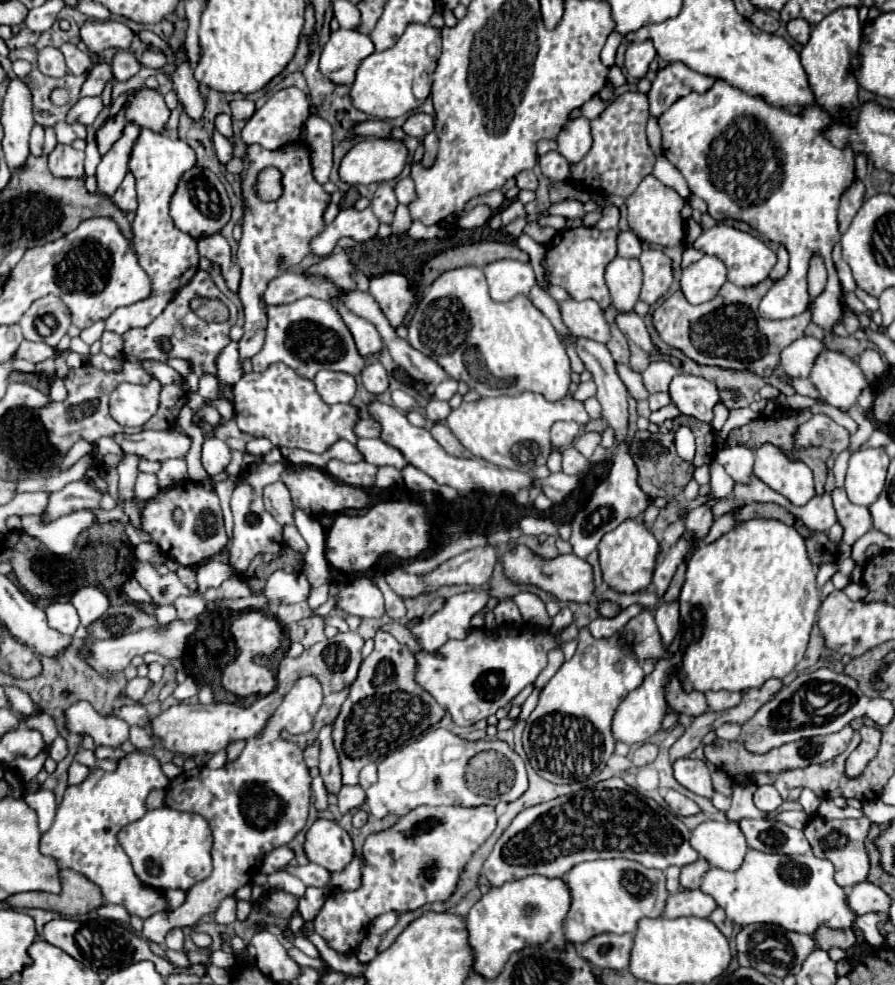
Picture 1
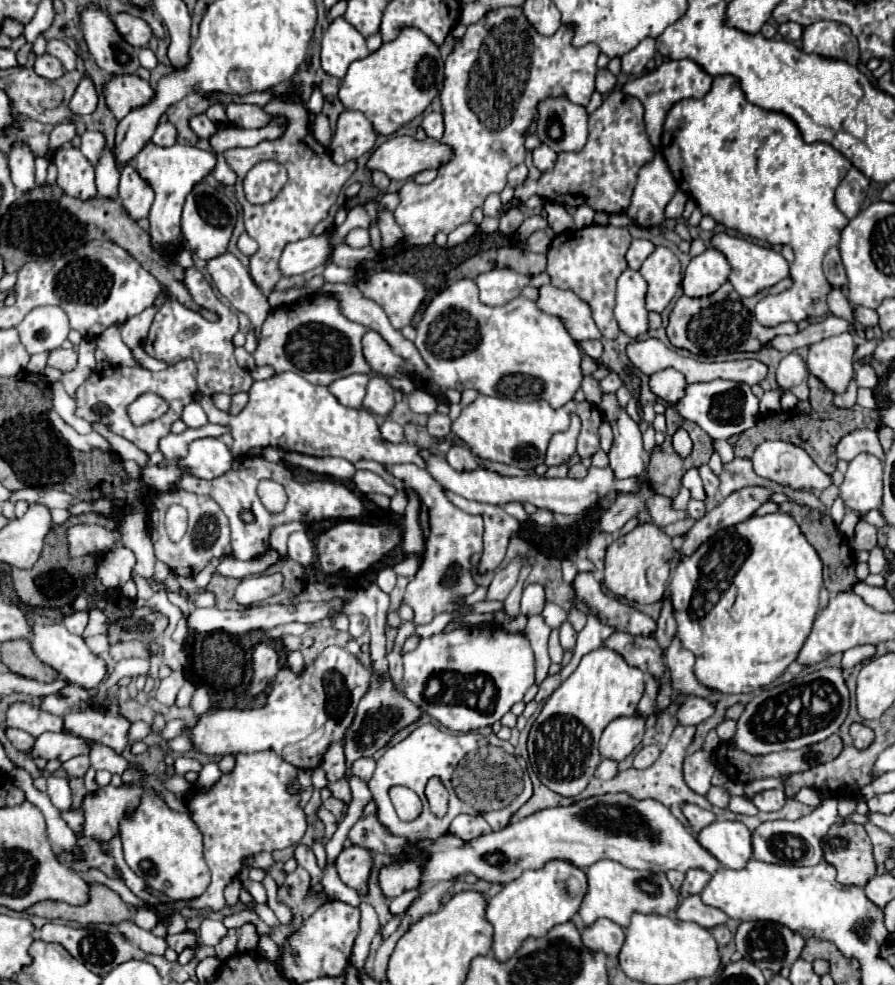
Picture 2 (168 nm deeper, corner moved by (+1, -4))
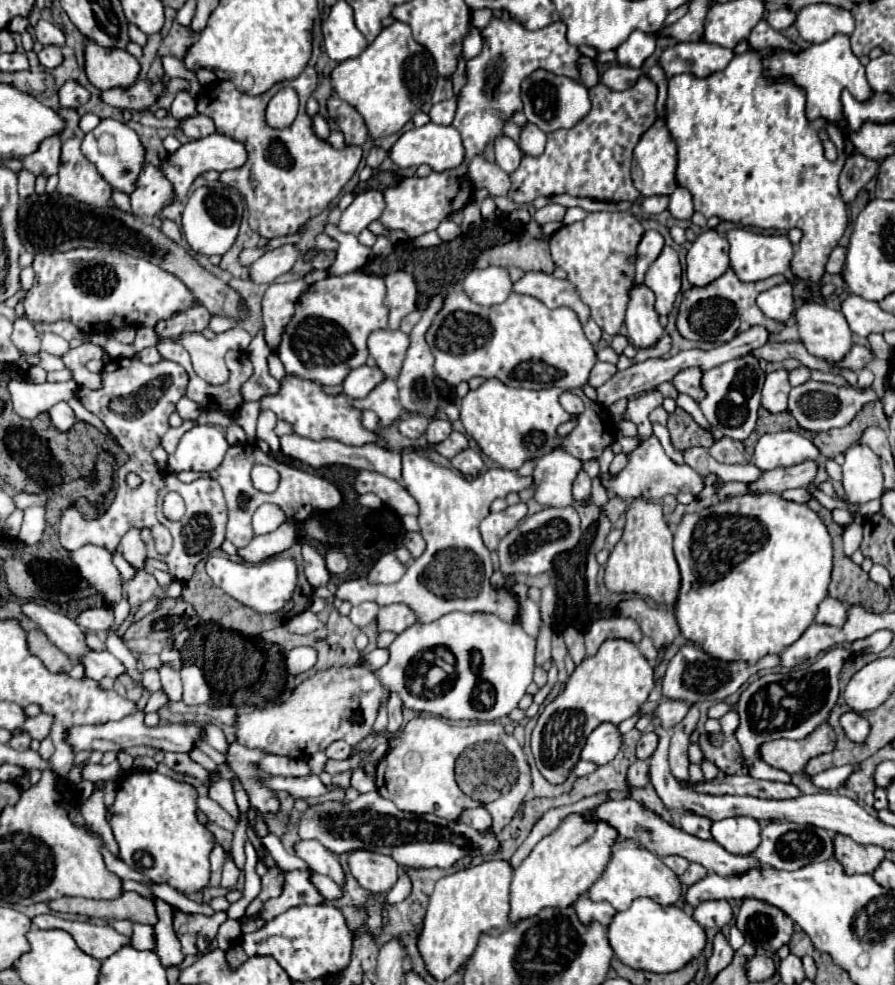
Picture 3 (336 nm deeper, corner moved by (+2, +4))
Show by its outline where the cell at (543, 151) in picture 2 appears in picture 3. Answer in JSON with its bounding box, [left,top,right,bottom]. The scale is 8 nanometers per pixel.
[519,124,545,156]

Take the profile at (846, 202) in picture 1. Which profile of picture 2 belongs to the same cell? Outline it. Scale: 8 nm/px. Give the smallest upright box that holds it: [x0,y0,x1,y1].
[836,168,870,220]

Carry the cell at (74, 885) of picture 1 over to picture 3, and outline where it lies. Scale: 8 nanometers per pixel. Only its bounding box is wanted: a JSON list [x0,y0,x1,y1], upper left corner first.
[49,892,159,926]

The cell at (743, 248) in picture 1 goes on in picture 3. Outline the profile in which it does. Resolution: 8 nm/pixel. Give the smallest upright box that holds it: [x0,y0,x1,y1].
[727,228,793,282]

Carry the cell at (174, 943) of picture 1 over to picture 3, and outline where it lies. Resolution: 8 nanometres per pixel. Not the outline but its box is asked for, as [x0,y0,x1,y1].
[173,912,227,954]

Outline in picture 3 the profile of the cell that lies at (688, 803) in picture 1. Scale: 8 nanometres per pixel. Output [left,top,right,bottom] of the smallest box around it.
[681,812,711,840]

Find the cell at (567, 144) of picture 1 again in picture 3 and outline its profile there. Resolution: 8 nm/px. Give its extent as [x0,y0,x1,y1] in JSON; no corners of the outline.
[521,68,591,132]

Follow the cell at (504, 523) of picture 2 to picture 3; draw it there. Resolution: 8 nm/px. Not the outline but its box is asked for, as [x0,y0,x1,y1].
[481,502,527,550]

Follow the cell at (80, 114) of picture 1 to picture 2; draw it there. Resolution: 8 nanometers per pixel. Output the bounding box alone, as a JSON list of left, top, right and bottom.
[50,120,76,150]

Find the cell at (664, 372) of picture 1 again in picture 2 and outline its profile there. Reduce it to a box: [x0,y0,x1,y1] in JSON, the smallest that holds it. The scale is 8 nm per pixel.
[650,368,686,404]

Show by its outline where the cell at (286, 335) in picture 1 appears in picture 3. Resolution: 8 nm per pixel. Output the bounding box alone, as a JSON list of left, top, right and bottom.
[277,272,387,384]

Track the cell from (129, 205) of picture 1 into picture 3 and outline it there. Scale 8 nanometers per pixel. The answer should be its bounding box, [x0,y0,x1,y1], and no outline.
[131,164,173,218]

